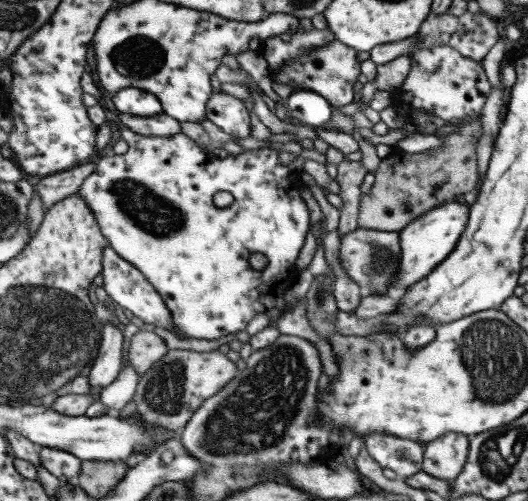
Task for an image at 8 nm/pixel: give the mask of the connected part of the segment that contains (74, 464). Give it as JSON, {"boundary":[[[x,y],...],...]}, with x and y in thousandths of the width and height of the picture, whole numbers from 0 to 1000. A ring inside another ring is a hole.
{"boundary":[[[72,892],[76,908],[76,924],[97,948],[104,948],[123,964],[127,960],[140,962],[142,952],[153,942],[153,922],[148,912],[127,900],[116,900],[108,894]]]}

